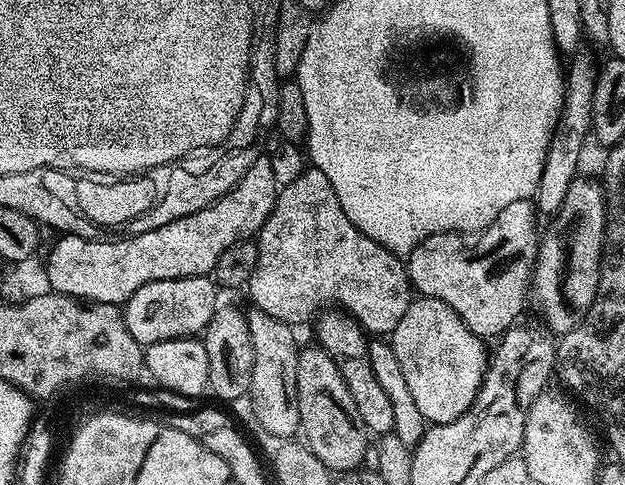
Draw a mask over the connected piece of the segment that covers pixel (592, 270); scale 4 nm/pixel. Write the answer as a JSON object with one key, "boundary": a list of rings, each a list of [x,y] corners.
{"boundary":[[[576,177],[572,185],[568,185],[568,194],[564,196],[564,205],[549,220],[550,228],[543,230],[538,245],[538,258],[532,272],[532,287],[542,295],[554,299],[546,307],[546,323],[555,336],[561,337],[574,330],[580,313],[590,310],[598,292],[600,277],[600,261],[602,260],[602,242],[606,236],[606,192],[602,190],[597,178],[582,179]]]}

